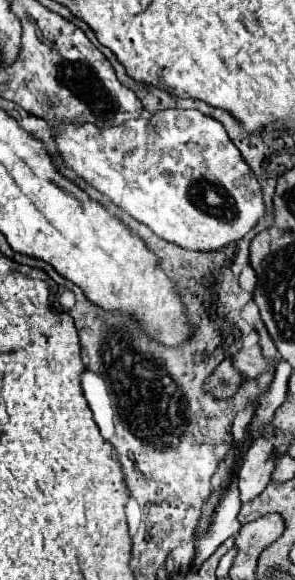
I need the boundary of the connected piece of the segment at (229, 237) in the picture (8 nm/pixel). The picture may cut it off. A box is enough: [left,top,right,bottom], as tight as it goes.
[53,108,265,250]

